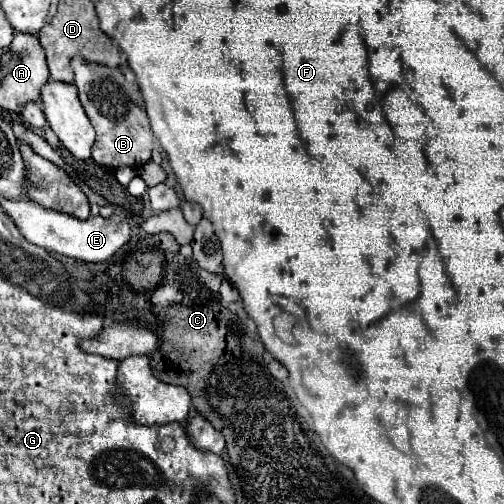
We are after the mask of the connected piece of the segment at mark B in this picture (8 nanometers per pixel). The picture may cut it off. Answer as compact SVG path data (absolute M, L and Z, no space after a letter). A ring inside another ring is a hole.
M82 57L72 59L72 69L76 75L74 85L78 87L78 97L96 129L96 143L92 147L94 161L108 169L118 169L122 165L142 167L144 163L148 163L154 137L138 85L126 81L120 69L108 69L96 63L88 63Z

